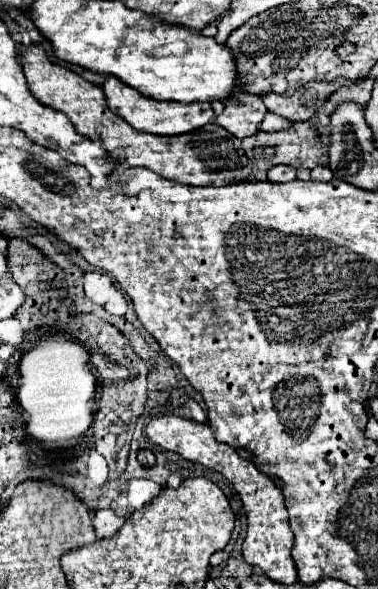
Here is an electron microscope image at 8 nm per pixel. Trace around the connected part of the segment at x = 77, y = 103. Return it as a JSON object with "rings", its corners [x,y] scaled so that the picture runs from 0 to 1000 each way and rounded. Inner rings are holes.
{"rings":[[[108,75],[50,78],[45,95],[61,112],[82,160],[108,177],[167,190],[209,228],[241,234],[246,241],[262,241],[304,268],[304,275],[325,282],[378,282],[426,295],[431,302],[505,316],[590,316],[606,309],[638,309],[643,302],[675,302],[664,295],[664,285],[653,282],[638,238],[595,217],[585,217],[579,211],[553,207],[548,214],[511,221],[505,228],[468,231],[415,231],[368,224],[283,183],[267,149],[230,139],[220,129],[135,105]]]}

